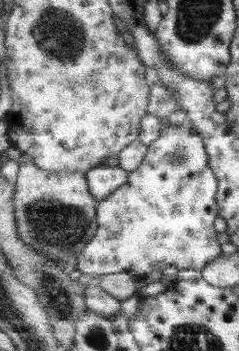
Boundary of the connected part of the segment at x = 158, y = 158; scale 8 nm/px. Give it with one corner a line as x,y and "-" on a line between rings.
189,122
163,126
160,137
149,146
142,165
129,174
128,183
99,202
97,220
99,228
92,241
78,254
75,267
84,275
105,276
128,272
143,278
152,271
161,271
174,265
177,269
199,272
222,253
218,231
214,223
220,215
217,195
220,181
209,164
207,146
203,137

